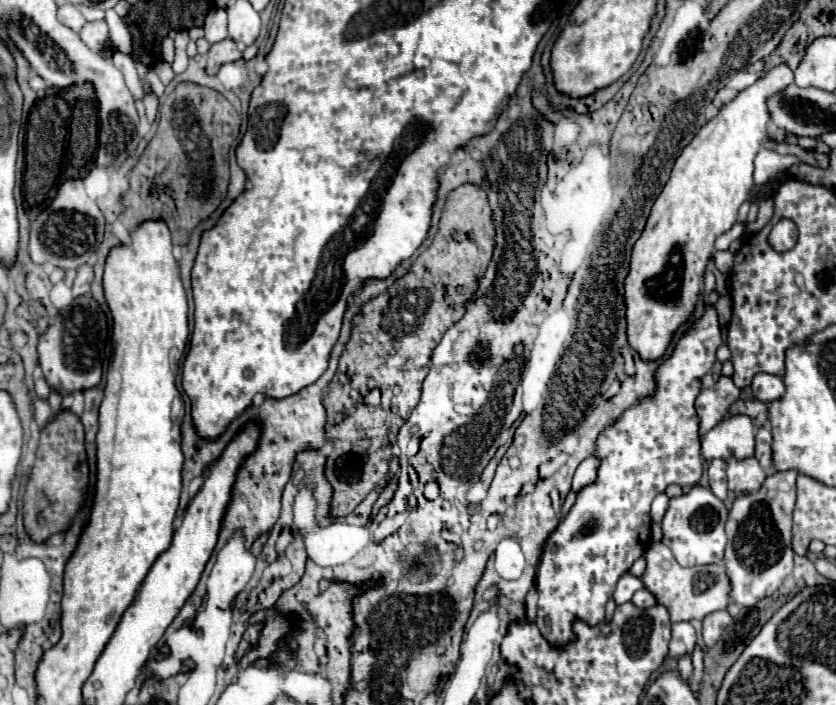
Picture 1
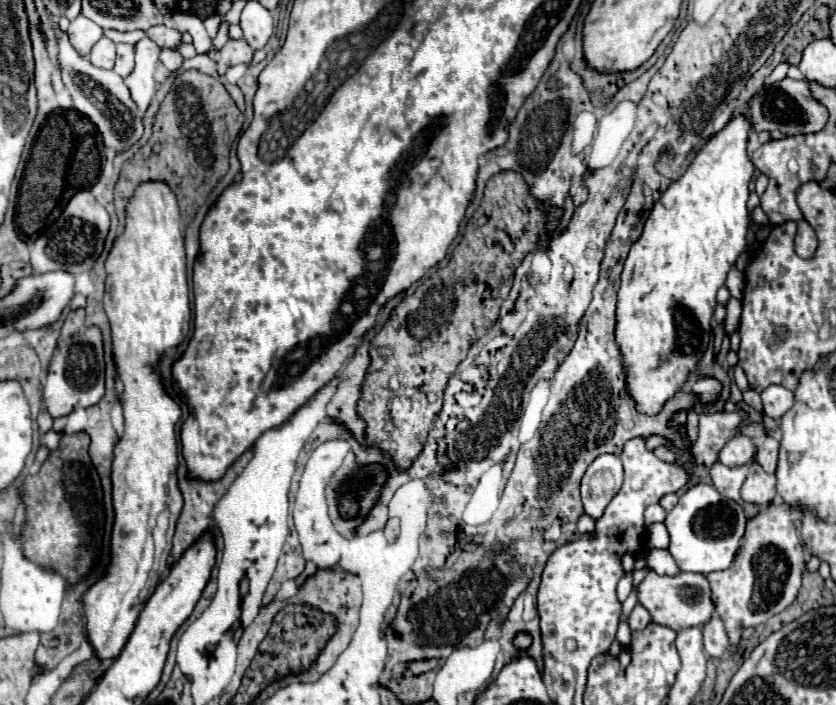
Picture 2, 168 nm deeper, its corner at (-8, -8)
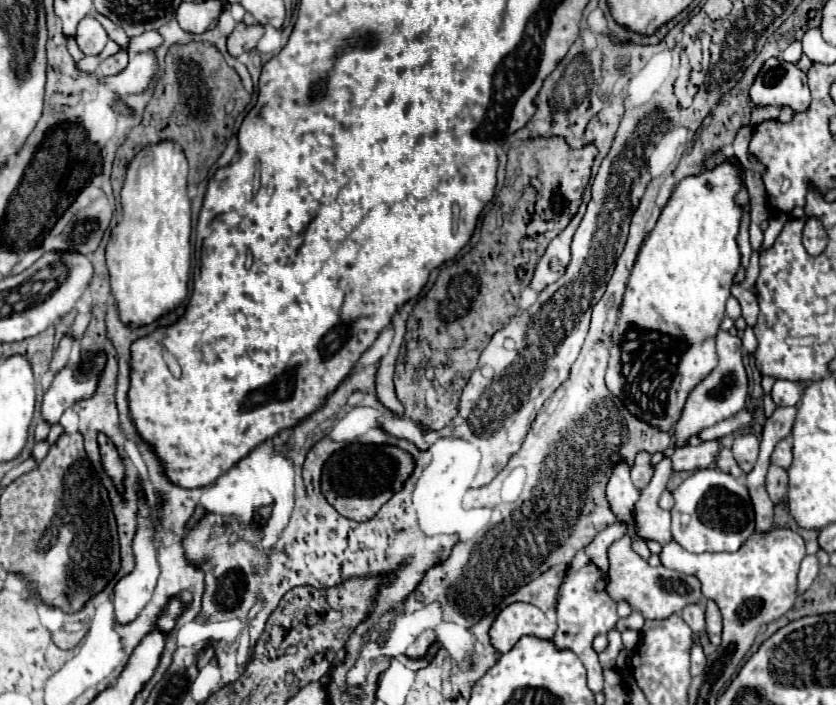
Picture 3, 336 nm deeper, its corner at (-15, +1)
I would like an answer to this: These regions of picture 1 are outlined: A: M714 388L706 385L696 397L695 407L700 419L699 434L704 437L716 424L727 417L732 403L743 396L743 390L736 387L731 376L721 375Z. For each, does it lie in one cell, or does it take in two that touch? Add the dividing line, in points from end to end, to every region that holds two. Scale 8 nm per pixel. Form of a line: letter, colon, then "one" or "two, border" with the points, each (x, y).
A: one

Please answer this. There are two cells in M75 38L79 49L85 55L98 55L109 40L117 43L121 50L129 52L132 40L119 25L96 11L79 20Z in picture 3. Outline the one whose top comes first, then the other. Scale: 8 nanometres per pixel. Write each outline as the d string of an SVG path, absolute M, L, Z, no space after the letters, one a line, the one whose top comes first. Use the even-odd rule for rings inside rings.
M93 11L93 14L94 17L96 17L97 20L103 24L103 28L105 31L107 31L110 41L117 43L117 45L121 47L121 50L129 52L132 37L127 35L127 33L125 33L125 31L123 31L119 25L112 23L111 20L109 20L107 17L104 17L104 15L101 15L96 11Z
M93 13L83 16L76 27L76 43L85 55L98 55L110 40L103 24Z

